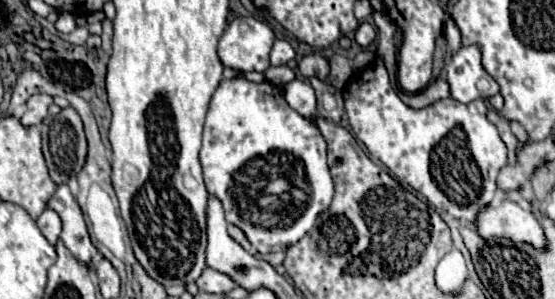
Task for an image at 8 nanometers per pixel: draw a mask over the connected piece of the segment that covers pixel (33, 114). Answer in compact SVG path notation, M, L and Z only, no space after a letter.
M35 94L27 100L27 110L21 116L21 124L23 126L33 126L39 124L45 116L47 116L47 108L49 104L53 104L53 98L49 94Z

